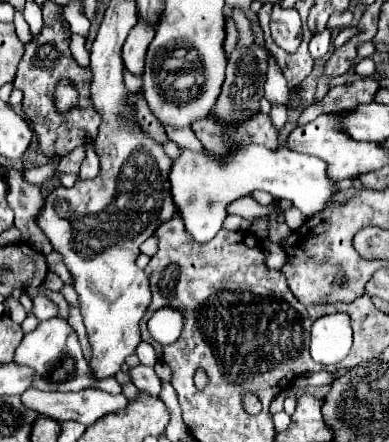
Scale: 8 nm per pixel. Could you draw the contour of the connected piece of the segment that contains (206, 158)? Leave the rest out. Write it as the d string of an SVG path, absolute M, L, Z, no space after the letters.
M258 144L234 146L226 152L212 152L208 148L194 152L180 148L180 156L172 162L168 180L178 216L186 224L186 232L200 244L210 242L218 234L224 218L228 216L228 204L252 194L254 190L270 192L276 200L290 200L304 216L314 216L324 210L336 194L334 182L328 180L326 164L322 160L292 152L288 148L278 148L272 152Z

